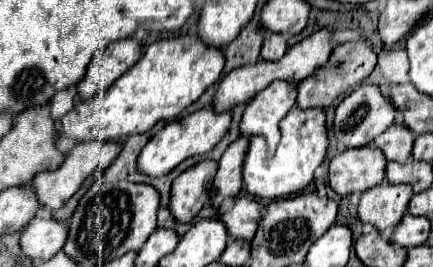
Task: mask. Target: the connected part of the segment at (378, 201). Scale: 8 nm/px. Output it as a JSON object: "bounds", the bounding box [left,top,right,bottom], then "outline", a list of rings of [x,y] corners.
{"bounds":[359,180,413,232],"outline":[[[387,180],[367,190],[359,202],[359,220],[373,224],[381,232],[391,232],[405,216],[413,188],[409,184],[389,184]]]}

